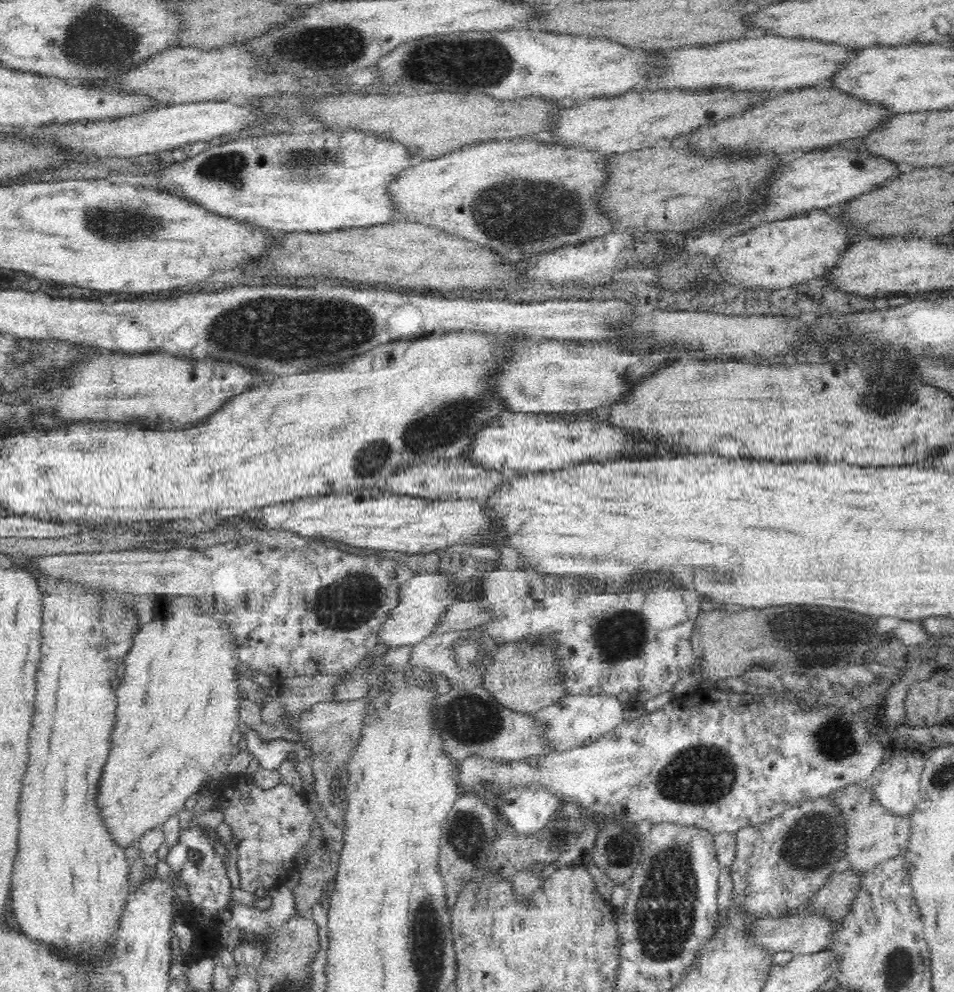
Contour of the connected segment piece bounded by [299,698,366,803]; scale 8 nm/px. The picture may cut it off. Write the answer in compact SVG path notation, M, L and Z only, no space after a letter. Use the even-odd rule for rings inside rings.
M364 698L358 700L340 701L324 700L315 703L309 711L301 713L299 731L300 744L308 746L312 751L311 770L314 775L314 789L318 798L330 801L332 782L337 779L336 772L342 766L348 766L352 754L357 748L361 736L361 728L365 718Z

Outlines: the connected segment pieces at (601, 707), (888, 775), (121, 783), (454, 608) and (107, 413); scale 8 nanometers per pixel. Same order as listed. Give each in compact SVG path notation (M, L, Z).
M576 694L564 697L555 705L538 710L538 723L546 725L546 736L554 743L556 751L587 746L594 739L609 734L625 720L628 706L614 694Z
M910 748L906 751L893 751L891 758L884 760L875 770L869 784L874 795L892 814L911 814L914 806L919 801L921 794L920 782L925 766L925 751Z
M194 594L178 596L163 595L158 597L158 604L154 607L153 618L150 622L142 624L140 631L136 633L130 652L125 658L125 673L117 688L118 715L116 715L116 732L112 736L112 752L108 756L107 765L104 766L103 781L100 782L99 807L106 818L107 826L110 826L111 834L120 847L128 847L138 841L139 838L151 828L161 826L168 817L178 815L184 808L186 800L197 794L204 782L215 778L227 778L229 776L228 764L230 764L230 750L233 745L231 738L234 731L240 726L240 683L238 678L244 673L244 664L239 660L238 638L231 626L220 618L212 618L203 610L203 603Z
M460 601L448 608L442 625L435 632L466 630L476 626L488 626L491 621L491 610L487 611L482 601Z
M103 349L103 353L99 354L99 357L92 357L91 361L87 362L87 365L82 365L80 370L76 370L75 377L71 380L71 385L56 385L55 389L30 389L28 392L22 390L22 393L30 394L31 402L34 403L38 409L54 410L54 417L63 419L65 421L114 421L115 423L127 423L134 424L146 429L167 431L167 430L186 430L195 428L196 425L202 424L202 422L208 420L211 414L214 414L219 408L224 406L224 403L233 396L242 394L244 391L248 391L250 388L255 387L258 383L266 380L267 378L258 374L254 370L248 370L243 368L242 365L236 363L226 363L226 361L215 361L214 359L204 359L203 361L197 361L194 359L189 359L188 357L170 357L168 353L144 353L142 354L129 354L118 351L109 351L108 349Z

